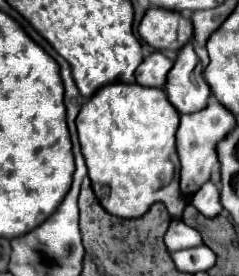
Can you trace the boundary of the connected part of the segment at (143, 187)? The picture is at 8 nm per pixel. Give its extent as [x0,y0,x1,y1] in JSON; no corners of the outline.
[76,84,186,218]

